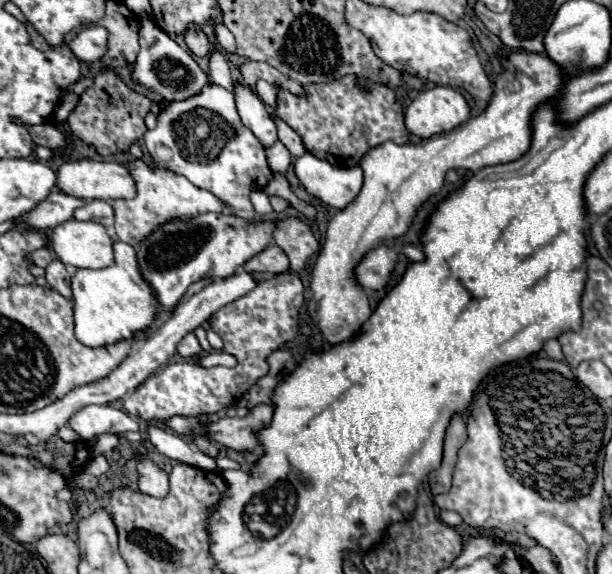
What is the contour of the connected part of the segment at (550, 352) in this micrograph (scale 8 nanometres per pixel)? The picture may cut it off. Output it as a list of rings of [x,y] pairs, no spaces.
[[[550,339],[544,343],[544,353],[550,357],[550,359],[556,359],[556,361],[562,361],[564,359],[564,353],[560,349],[560,343],[556,339]]]

